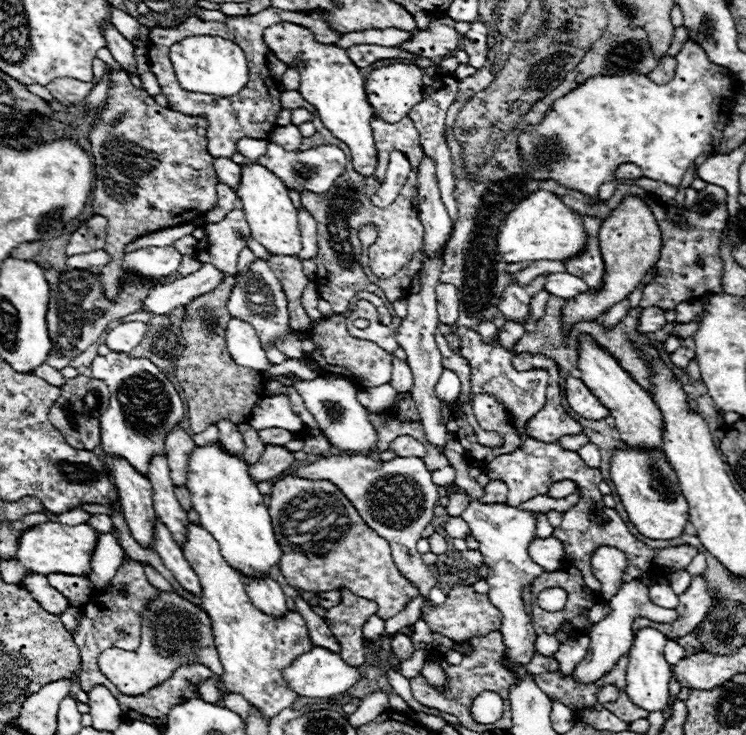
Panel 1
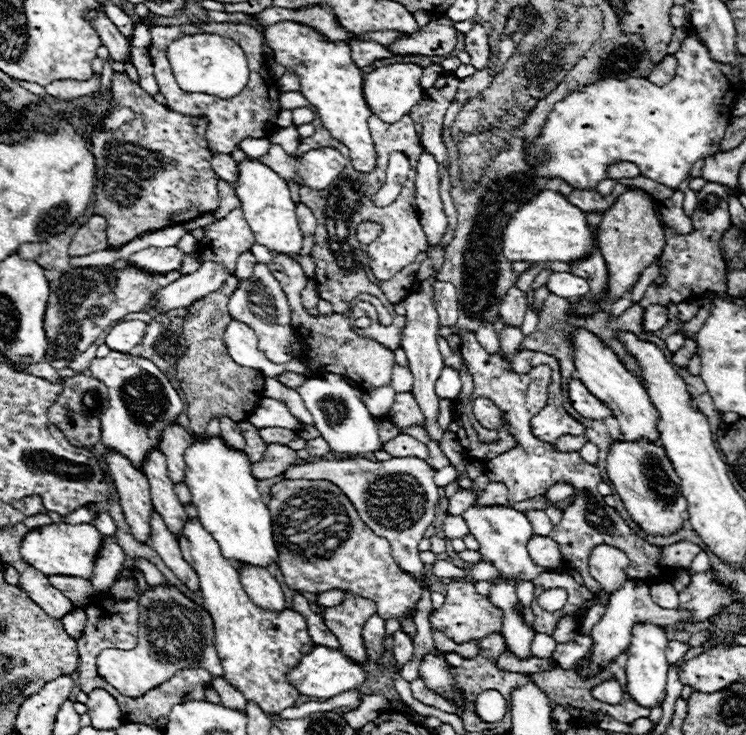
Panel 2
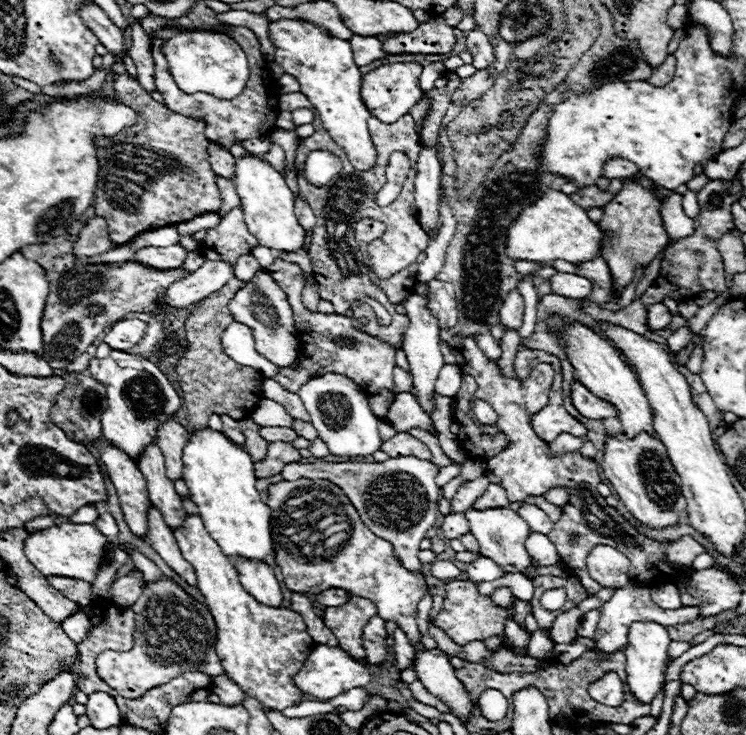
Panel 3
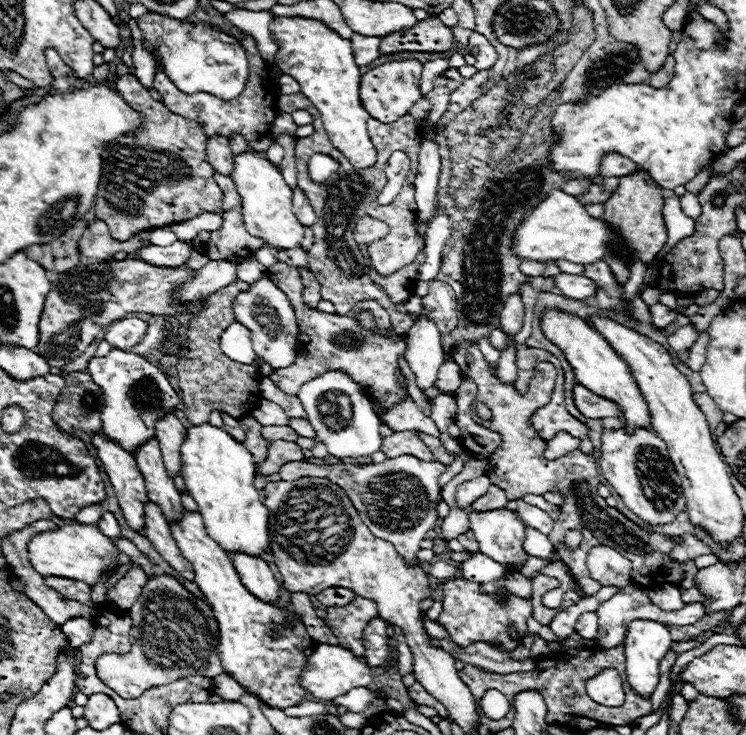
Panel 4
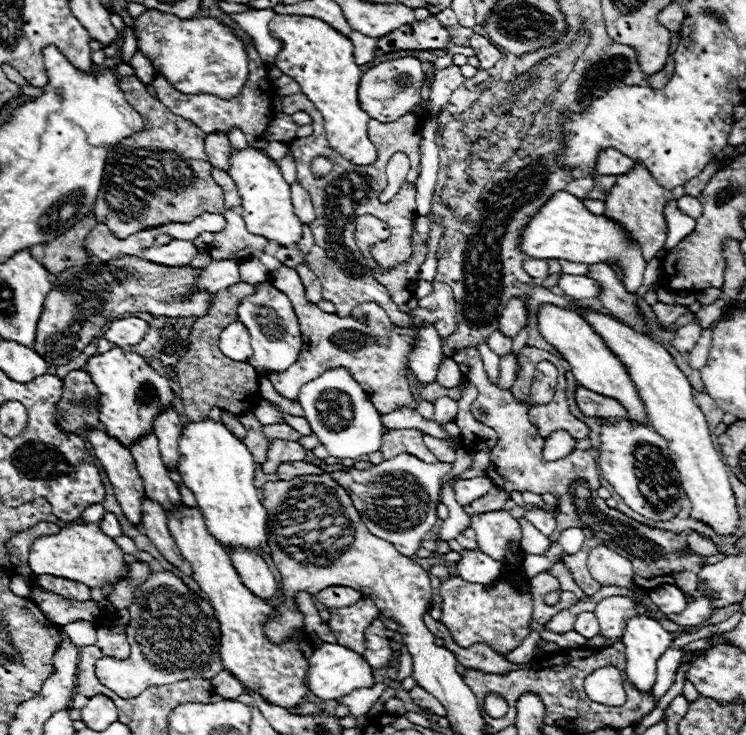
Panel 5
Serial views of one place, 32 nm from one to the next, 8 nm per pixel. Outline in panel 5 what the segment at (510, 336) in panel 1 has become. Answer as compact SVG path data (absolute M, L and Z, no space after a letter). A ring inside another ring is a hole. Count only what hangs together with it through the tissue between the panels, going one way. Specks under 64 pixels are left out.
M510 352L510 354L500 358L500 378L498 378L498 384L512 386L514 380L516 380L516 356L514 356L514 352Z

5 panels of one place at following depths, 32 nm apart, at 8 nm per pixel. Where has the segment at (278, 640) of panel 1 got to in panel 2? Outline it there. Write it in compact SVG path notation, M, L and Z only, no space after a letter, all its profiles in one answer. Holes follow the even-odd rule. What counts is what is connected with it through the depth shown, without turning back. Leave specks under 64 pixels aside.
M188 520L188 526L184 526L180 548L200 578L202 606L214 620L216 650L224 666L224 680L240 690L246 700L256 702L264 714L278 714L294 706L300 694L288 684L284 670L297 666L301 657L314 648L304 618L294 610L280 614L260 610L244 592L238 570L220 554L216 540L198 520Z

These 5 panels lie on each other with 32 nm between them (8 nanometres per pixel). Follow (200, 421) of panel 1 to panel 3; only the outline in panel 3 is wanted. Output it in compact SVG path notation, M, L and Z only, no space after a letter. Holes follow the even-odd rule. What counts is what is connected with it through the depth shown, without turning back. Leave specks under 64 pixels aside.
M232 278L228 286L222 286L218 292L212 292L208 298L196 302L190 308L188 320L184 324L188 346L186 346L186 354L178 360L176 372L178 372L178 382L182 388L182 398L192 430L206 428L208 418L212 414L218 416L228 414L234 420L242 420L252 414L258 400L262 398L260 394L262 394L264 376L254 368L236 364L232 358L228 358L228 354L222 348L222 334L226 326L232 322L232 316L228 312L228 302L232 300L232 294L240 290L240 286L242 282L238 278ZM184 384L194 384L194 386L184 386Z

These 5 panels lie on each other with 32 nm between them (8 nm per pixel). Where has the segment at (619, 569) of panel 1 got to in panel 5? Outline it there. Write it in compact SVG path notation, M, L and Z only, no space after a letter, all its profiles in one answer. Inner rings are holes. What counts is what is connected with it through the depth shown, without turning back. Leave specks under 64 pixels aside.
M606 546L592 548L588 556L588 570L592 578L596 578L596 582L600 582L602 586L618 586L618 588L634 586L632 564Z

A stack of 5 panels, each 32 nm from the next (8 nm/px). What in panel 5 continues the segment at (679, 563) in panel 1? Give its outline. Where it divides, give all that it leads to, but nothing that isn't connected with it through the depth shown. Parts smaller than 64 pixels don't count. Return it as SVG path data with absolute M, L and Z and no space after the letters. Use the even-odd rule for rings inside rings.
M692 532L692 534L688 536L686 544L688 544L688 548L690 548L694 554L698 554L698 556L712 556L712 554L716 554L716 546L714 546L710 540L706 540L706 538L702 538L700 534L696 534L696 532Z

